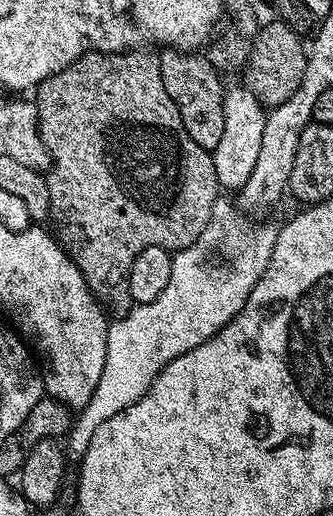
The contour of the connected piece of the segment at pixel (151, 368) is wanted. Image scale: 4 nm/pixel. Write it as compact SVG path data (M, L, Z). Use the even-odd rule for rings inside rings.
M220 200L214 206L214 216L202 237L194 245L185 246L173 255L172 276L168 276L164 292L160 292L160 296L156 296L156 300L148 304L131 305L130 311L124 317L114 318L107 325L104 372L96 384L96 392L92 392L92 400L88 400L83 410L77 411L70 433L64 438L64 449L71 463L81 463L84 452L88 452L92 436L96 436L96 428L100 428L104 420L112 420L116 412L132 408L136 400L146 395L156 376L169 362L176 360L176 356L184 356L184 352L192 352L192 348L216 336L238 315L240 308L244 308L244 304L250 299L252 288L256 288L260 276L264 276L264 268L268 268L268 260L272 256L272 248L276 244L279 231L277 225L257 226L249 220L254 221L240 212L237 205L229 206L226 200ZM210 253L222 253L223 262L213 262Z

